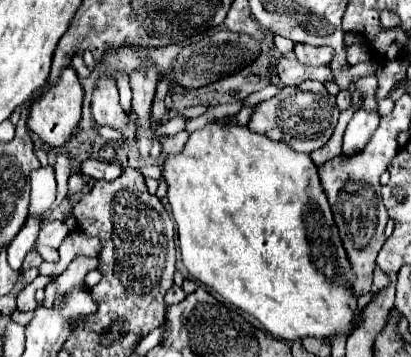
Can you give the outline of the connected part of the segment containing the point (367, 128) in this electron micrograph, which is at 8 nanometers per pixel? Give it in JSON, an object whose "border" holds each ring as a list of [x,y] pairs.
{"border":[[[358,109],[358,113],[352,117],[352,121],[346,127],[342,153],[344,155],[360,153],[366,141],[370,141],[372,133],[376,131],[378,123],[380,123],[380,113],[368,113],[366,109]]]}

